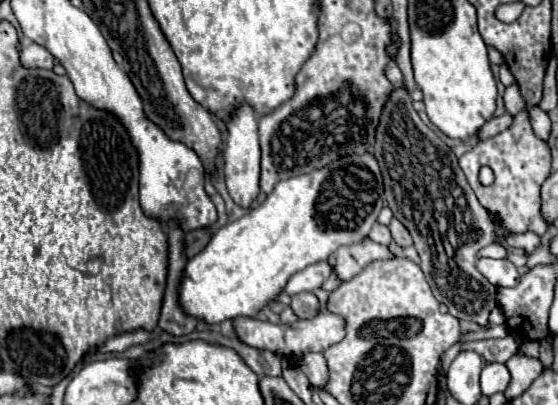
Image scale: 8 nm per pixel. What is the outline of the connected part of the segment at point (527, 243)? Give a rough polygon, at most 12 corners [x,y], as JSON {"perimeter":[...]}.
{"perimeter":[[499,227],[505,247],[519,247],[527,255],[541,245],[535,233],[511,235]]}

